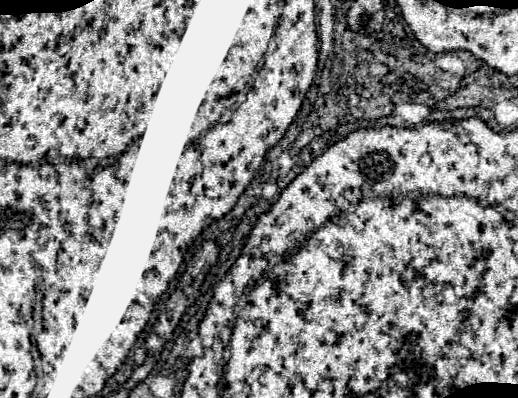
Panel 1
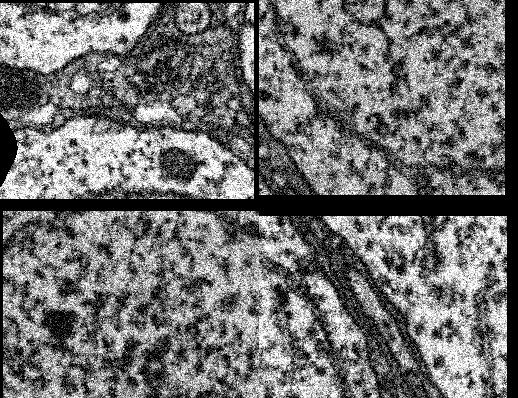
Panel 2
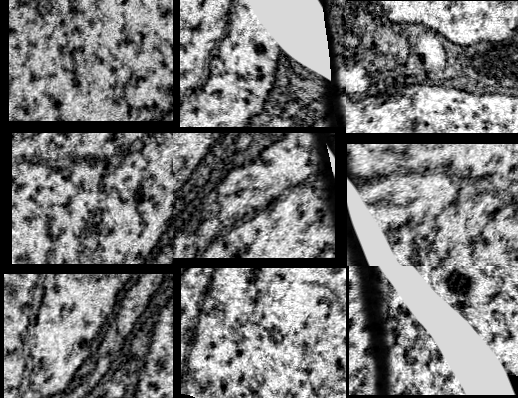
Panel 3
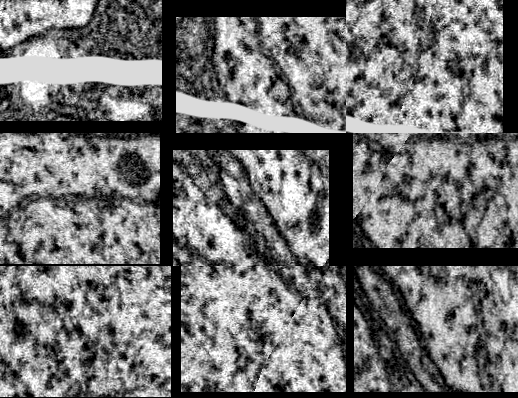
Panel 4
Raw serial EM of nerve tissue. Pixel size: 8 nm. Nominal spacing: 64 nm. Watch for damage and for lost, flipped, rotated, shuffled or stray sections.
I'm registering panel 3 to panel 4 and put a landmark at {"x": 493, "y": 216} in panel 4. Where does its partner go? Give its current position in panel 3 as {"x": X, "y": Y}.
{"x": 30, "y": 231}

